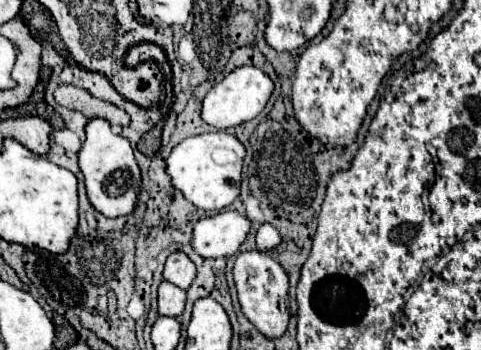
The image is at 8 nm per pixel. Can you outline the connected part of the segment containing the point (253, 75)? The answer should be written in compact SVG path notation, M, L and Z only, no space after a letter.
M254 65L238 67L206 93L206 97L202 101L202 119L204 119L204 123L214 125L218 129L236 127L240 123L254 119L266 107L272 91L274 91L274 83L262 69L258 69Z

